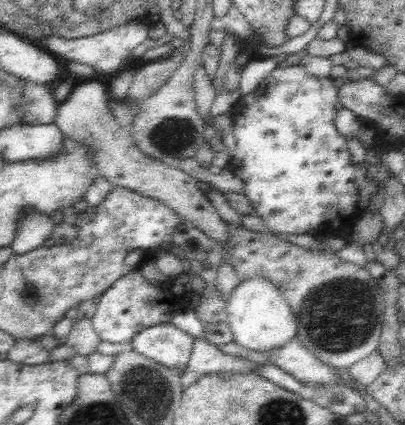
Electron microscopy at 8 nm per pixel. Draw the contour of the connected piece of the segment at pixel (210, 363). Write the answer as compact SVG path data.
M194 336L186 373L181 376L181 390L186 391L198 378L212 372L232 371L246 374L252 368L252 361L226 354L220 348Z

